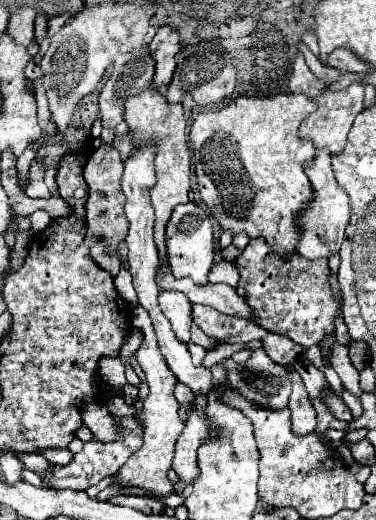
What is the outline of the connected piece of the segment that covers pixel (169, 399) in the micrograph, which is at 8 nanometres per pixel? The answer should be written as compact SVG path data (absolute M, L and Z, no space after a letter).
M142 307L134 309L132 325L142 329L142 333L144 333L144 341L136 351L136 359L138 359L144 375L146 375L144 381L148 383L150 393L144 399L142 411L138 413L138 419L140 419L142 429L144 429L144 445L138 451L134 451L134 455L130 455L130 459L120 467L120 471L114 475L114 483L118 483L120 487L138 487L138 489L146 491L146 495L152 495L152 497L168 497L168 495L176 493L174 485L168 479L168 469L172 465L176 439L184 429L184 421L178 417L178 401L174 397L176 379L174 379L174 373L170 371L170 367L166 367L162 353L158 351L152 321Z

